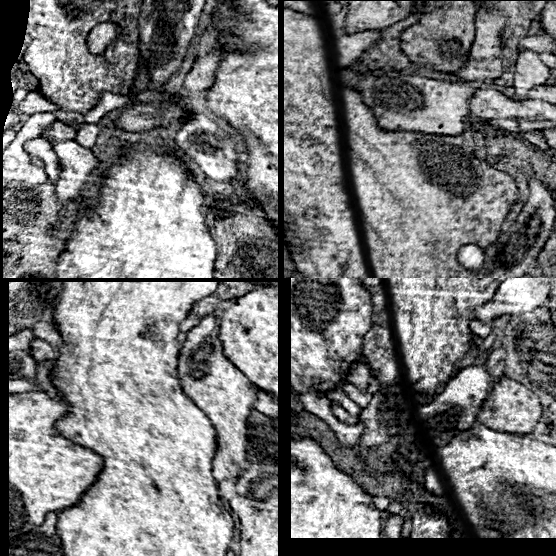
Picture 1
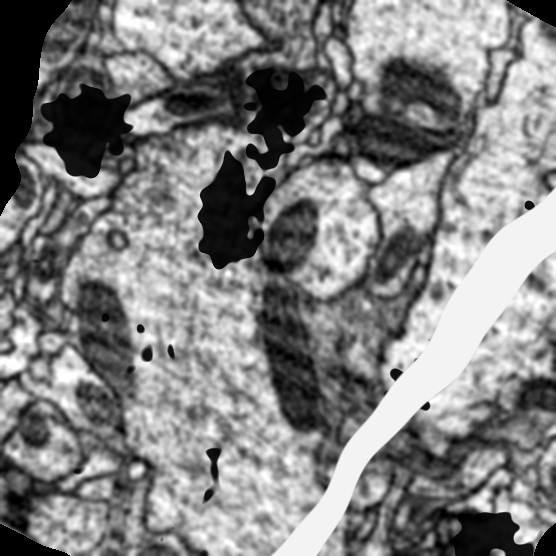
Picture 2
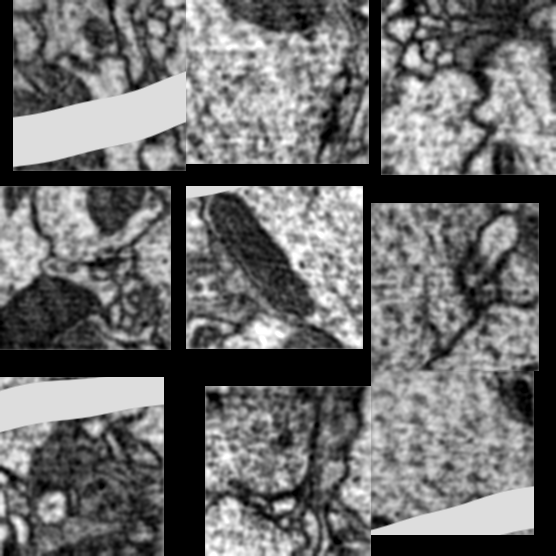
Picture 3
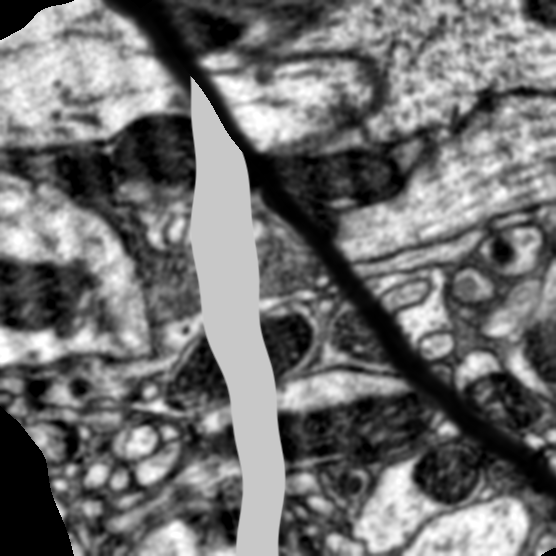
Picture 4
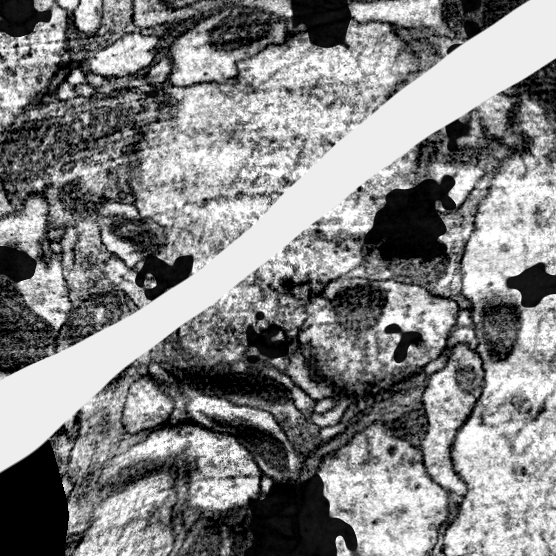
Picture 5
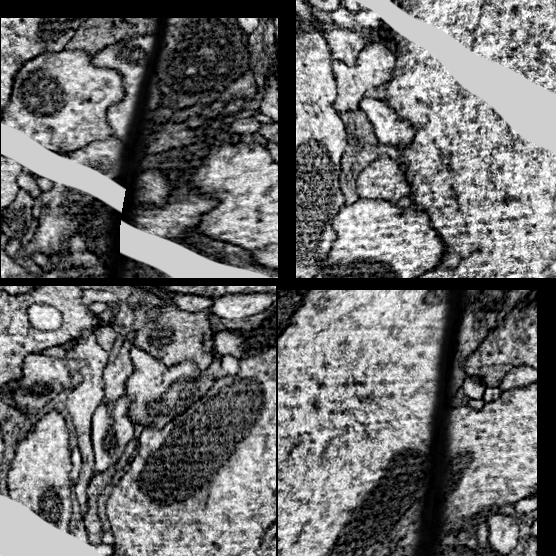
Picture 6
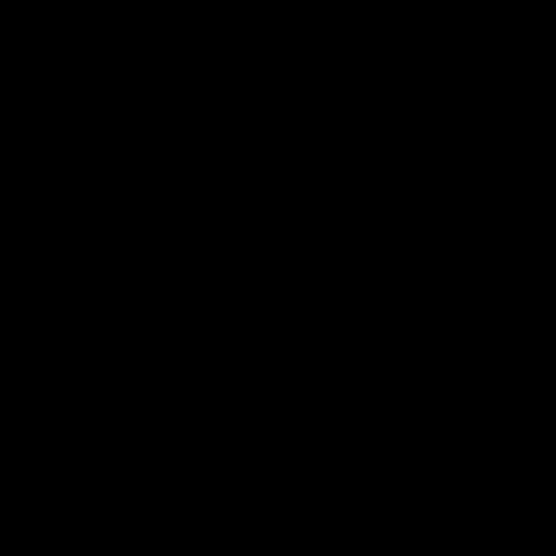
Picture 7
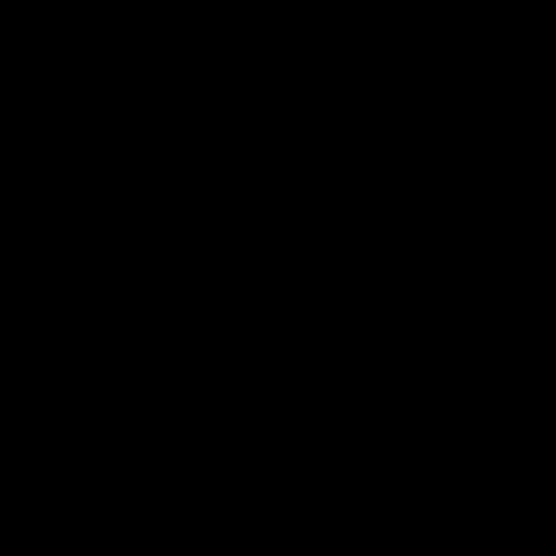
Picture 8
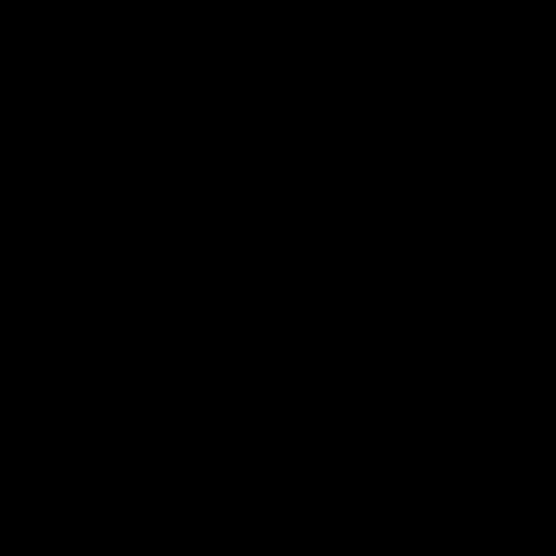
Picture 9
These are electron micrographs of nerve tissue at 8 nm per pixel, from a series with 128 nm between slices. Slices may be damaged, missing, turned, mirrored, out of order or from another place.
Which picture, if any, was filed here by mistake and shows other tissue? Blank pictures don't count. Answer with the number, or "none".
4

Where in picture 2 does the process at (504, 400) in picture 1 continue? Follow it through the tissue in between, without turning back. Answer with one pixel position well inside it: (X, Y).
(136, 76)

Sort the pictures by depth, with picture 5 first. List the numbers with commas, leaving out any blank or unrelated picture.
5, 1, 2, 3, 6

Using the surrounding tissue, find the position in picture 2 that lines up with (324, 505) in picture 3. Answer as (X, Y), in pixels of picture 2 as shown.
(377, 541)

